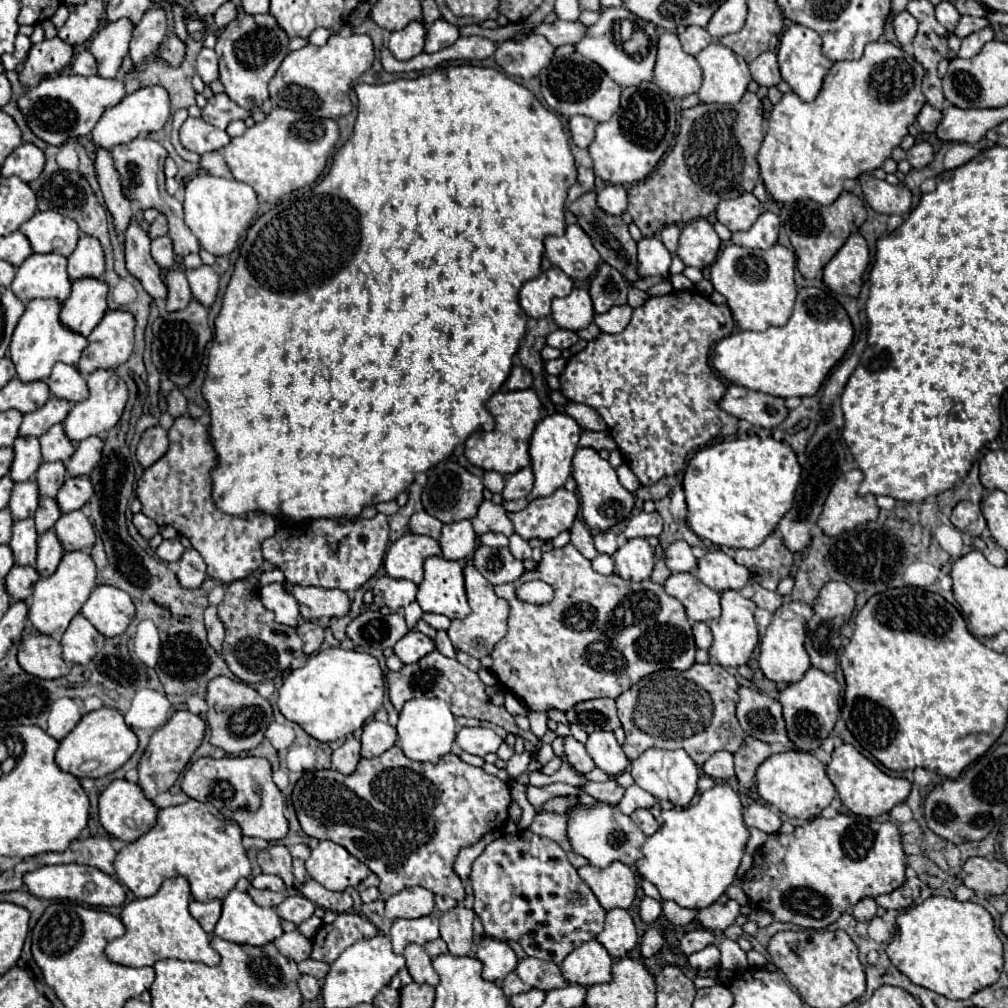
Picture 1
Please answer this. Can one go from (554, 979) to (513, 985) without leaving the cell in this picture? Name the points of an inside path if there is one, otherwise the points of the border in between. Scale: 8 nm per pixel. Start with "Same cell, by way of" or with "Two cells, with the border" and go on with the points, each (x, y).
Two cells, with the border (515, 972), (519, 976), (519, 979), (521, 979), (521, 981), (524, 981), (525, 983), (527, 983), (527, 985), (530, 985), (532, 988)

